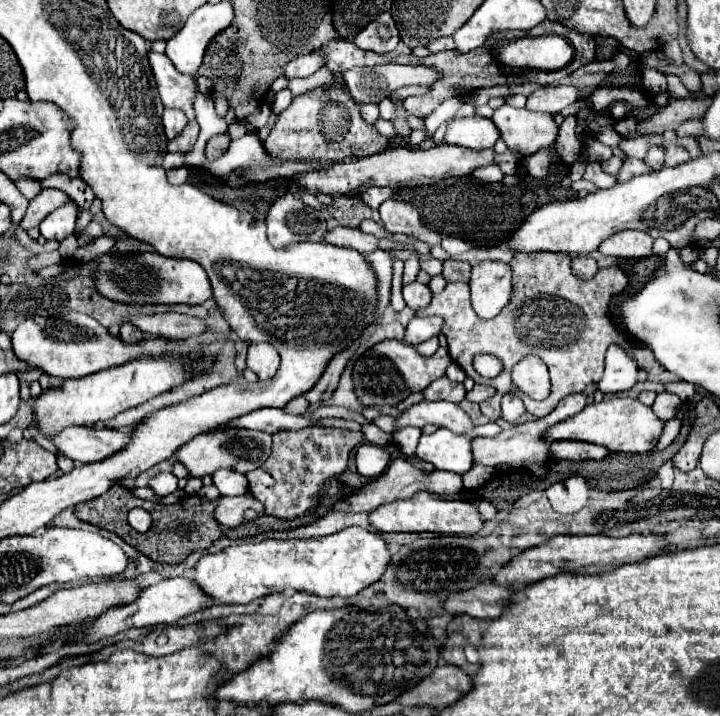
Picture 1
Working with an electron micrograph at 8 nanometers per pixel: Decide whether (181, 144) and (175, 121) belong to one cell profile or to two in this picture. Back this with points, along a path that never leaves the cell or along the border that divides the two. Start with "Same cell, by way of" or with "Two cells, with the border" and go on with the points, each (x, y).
Two cells, with the border (167, 140), (175, 139), (180, 133), (182, 133), (184, 127), (186, 127), (189, 121)

